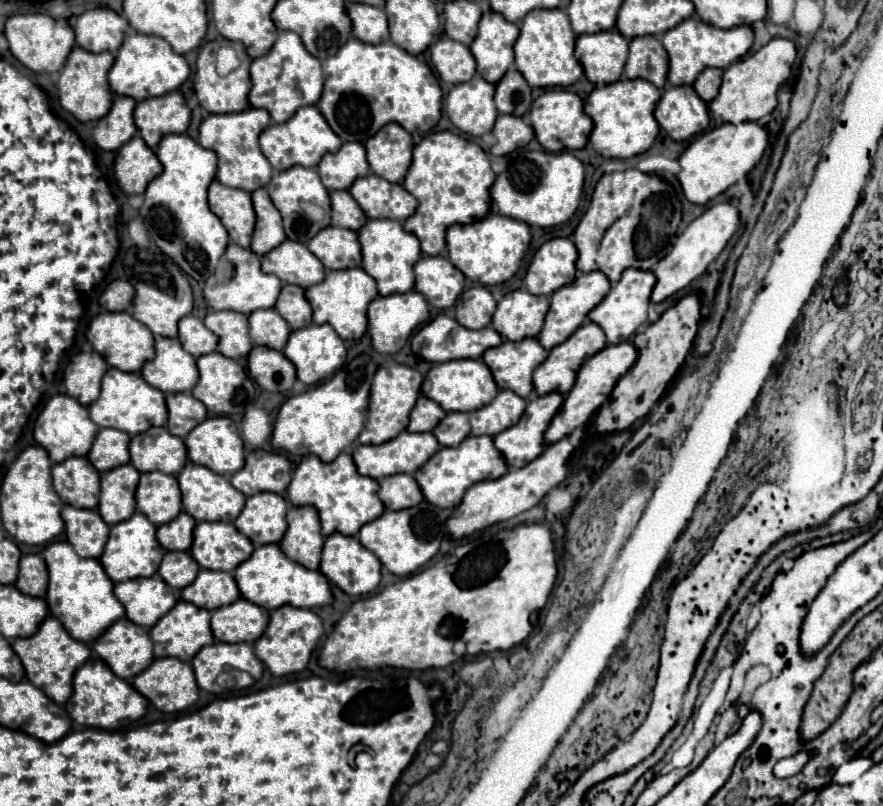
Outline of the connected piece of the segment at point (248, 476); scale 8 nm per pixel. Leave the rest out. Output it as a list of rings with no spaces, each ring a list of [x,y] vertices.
[[[253,450],[245,456],[245,466],[231,476],[233,488],[243,492],[245,496],[253,496],[259,492],[285,492],[291,480],[289,460],[275,452]]]

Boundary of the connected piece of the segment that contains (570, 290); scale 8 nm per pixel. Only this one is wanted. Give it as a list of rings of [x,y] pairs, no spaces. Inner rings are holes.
[[[589,272],[589,274],[577,274],[577,278],[567,284],[567,286],[561,286],[557,292],[553,292],[551,296],[551,306],[549,306],[549,312],[545,316],[545,326],[537,338],[537,342],[545,348],[545,350],[551,350],[555,348],[557,344],[565,342],[587,318],[587,314],[607,296],[609,292],[609,280],[603,272]]]

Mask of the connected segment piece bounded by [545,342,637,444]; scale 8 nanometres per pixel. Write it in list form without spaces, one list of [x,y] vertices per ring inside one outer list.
[[[631,342],[609,344],[601,352],[591,356],[581,366],[581,372],[577,372],[577,380],[575,380],[571,392],[565,396],[563,406],[559,408],[555,418],[551,420],[551,424],[549,424],[547,432],[545,432],[545,444],[553,444],[553,442],[569,436],[575,428],[583,426],[597,412],[597,408],[609,398],[609,394],[611,394],[613,386],[617,384],[617,380],[635,364],[635,360],[637,360],[637,350],[635,350],[635,346]]]

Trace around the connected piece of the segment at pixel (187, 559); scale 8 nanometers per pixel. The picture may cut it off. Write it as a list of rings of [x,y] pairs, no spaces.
[[[167,552],[159,566],[159,576],[173,588],[185,588],[195,580],[199,564],[189,552]]]

